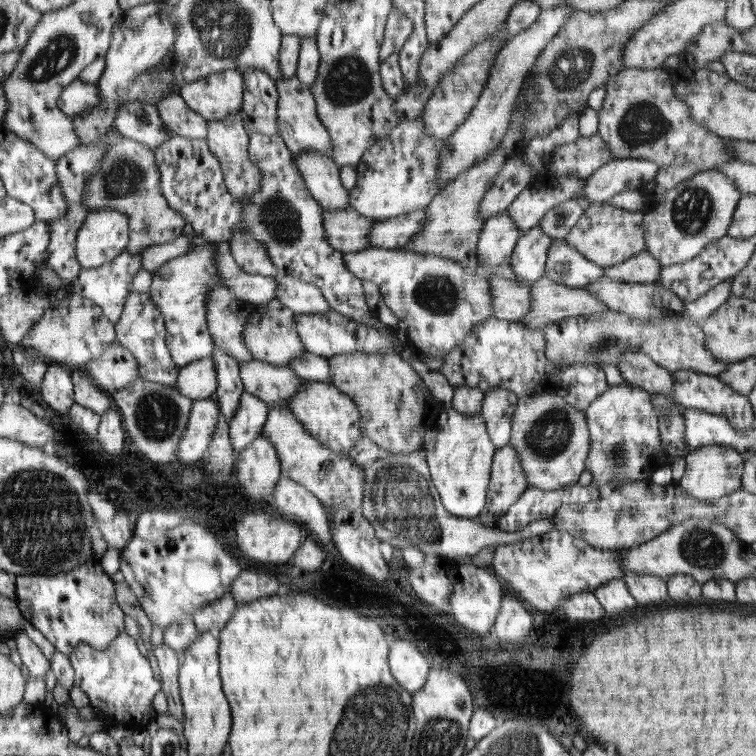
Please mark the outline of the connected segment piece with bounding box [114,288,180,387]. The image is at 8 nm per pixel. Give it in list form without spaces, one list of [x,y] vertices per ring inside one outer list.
[[[130,288],[129,296],[126,296],[124,309],[121,318],[114,325],[115,341],[130,350],[132,356],[138,360],[140,379],[174,387],[180,368],[174,364],[169,345],[166,344],[166,318],[162,316],[161,310],[153,304],[149,294],[136,292],[133,288]]]

